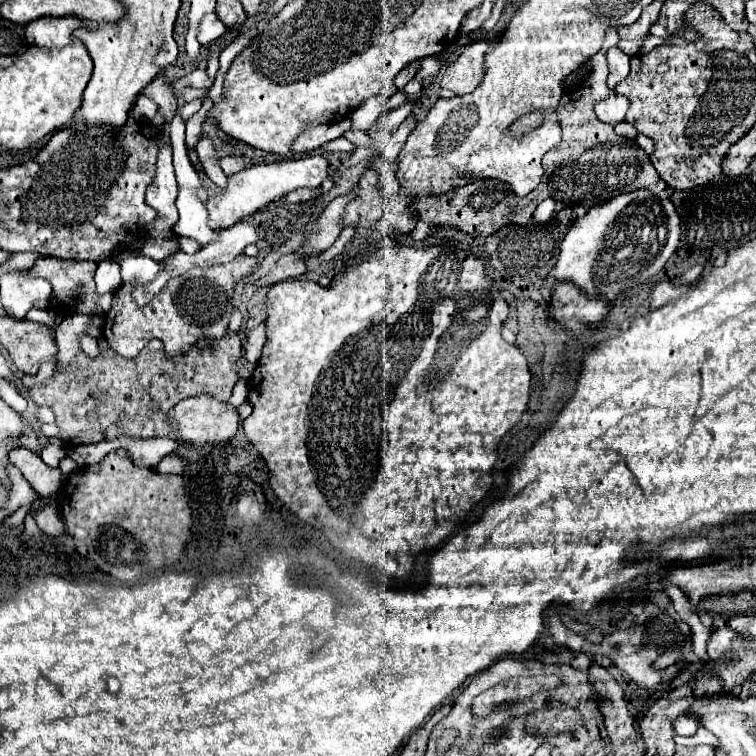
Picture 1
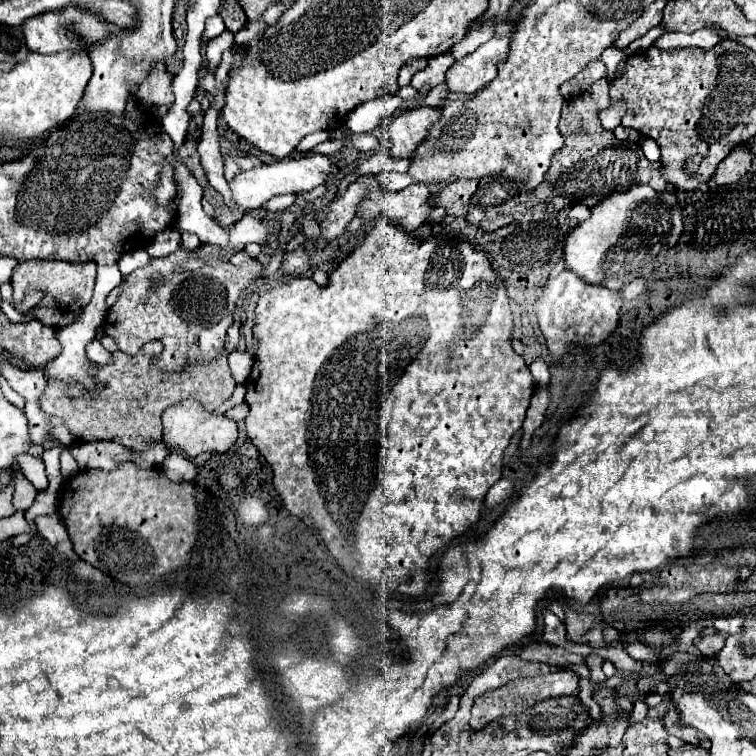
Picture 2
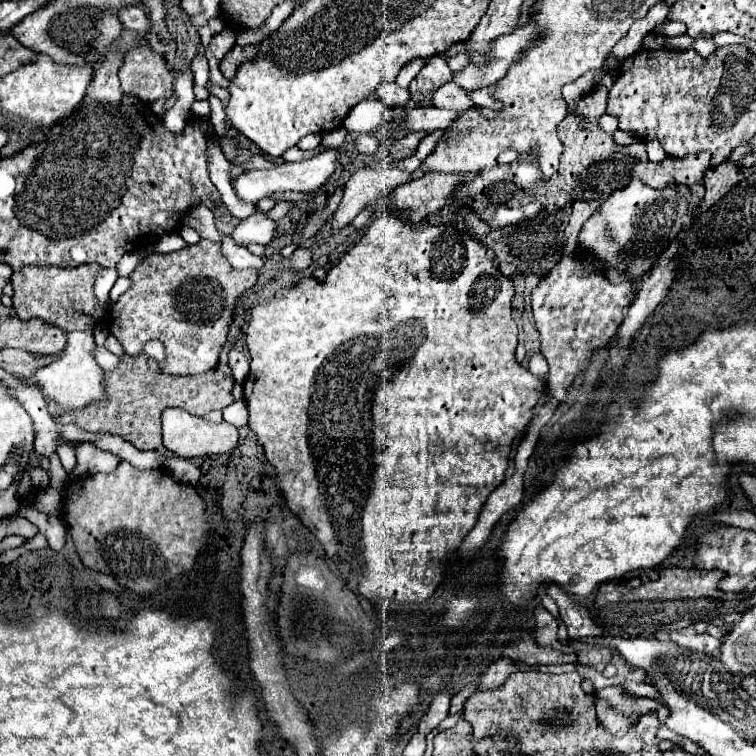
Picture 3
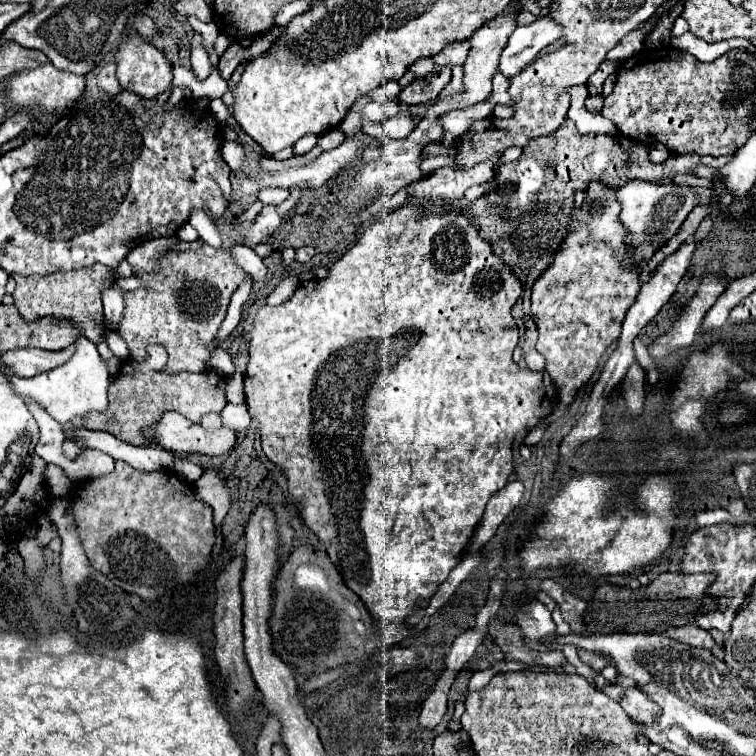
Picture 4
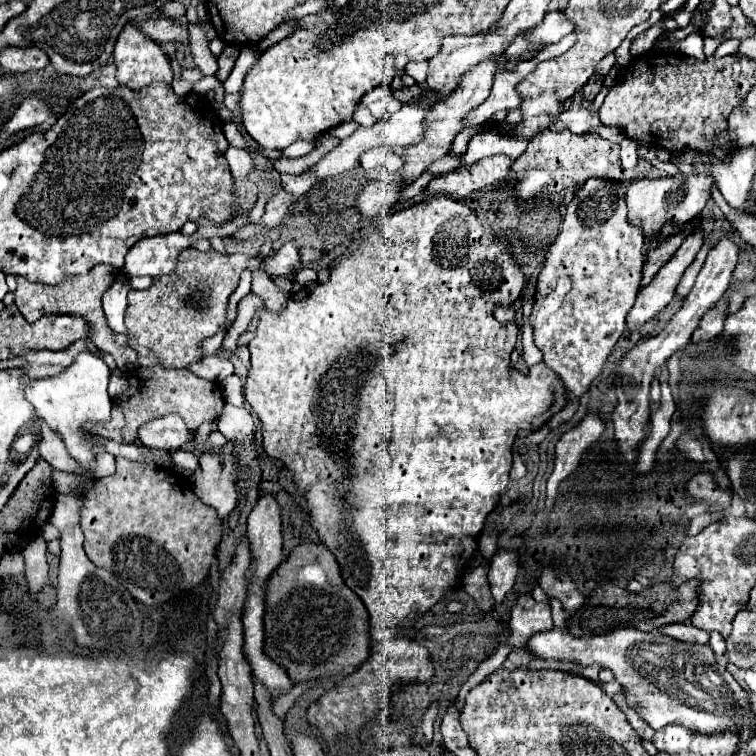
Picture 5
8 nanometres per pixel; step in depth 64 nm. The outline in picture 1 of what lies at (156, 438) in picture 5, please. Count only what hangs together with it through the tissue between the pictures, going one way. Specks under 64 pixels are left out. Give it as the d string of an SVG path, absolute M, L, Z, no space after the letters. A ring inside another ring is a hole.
M202 394L202 396L196 396L196 398L182 400L178 406L174 406L174 410L170 412L170 420L174 420L176 426L178 426L174 430L174 434L184 442L190 442L190 444L196 444L196 446L204 446L208 442L222 444L224 440L234 438L234 434L238 430L238 408L228 404L228 402L216 400L208 394Z

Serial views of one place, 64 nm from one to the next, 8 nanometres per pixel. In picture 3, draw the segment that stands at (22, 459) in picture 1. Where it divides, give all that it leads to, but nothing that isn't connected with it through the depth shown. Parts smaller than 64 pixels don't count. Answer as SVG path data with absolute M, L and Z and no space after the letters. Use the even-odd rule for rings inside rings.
M41 466L31 468L30 471L34 485L37 488L44 489L48 486L49 484L48 474Z

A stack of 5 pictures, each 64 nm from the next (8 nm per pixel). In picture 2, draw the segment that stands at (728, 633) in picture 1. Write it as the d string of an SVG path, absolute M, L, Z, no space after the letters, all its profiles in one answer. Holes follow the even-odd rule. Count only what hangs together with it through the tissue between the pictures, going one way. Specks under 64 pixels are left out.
M716 632L716 634L710 634L710 636L702 638L702 640L696 640L694 644L698 646L698 650L700 650L702 654L714 656L714 654L718 654L718 650L724 646L724 642L726 642L726 634L724 634L724 632Z

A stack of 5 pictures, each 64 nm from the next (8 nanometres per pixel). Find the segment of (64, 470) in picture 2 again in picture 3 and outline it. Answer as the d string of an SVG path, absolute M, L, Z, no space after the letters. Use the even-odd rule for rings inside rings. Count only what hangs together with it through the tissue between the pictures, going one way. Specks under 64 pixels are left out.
M62 444L57 448L57 454L65 471L68 473L74 469L76 464L75 448L72 444Z

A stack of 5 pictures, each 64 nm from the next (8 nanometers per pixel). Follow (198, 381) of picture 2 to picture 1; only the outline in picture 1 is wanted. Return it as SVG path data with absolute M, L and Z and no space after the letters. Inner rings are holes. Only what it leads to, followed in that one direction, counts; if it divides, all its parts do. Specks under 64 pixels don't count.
M226 330L222 338L200 338L186 354L180 356L166 356L166 352L154 350L154 340L136 356L136 358L124 358L116 354L110 348L102 348L102 352L96 358L86 356L84 352L76 354L74 364L58 368L50 378L46 378L42 384L36 384L28 390L28 396L38 406L48 406L56 414L56 426L58 426L58 438L72 444L96 444L100 440L114 440L120 436L134 436L134 438L156 438L166 436L172 432L172 422L168 420L168 412L184 398L198 396L198 394L212 394L218 400L228 400L232 396L232 390L238 376L238 362L242 360L242 342L240 336L232 330Z

